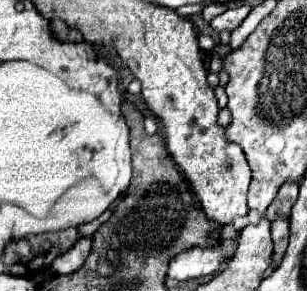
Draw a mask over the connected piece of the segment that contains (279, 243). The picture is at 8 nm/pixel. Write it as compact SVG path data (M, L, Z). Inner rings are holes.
M278 218L272 222L272 242L274 242L274 252L272 252L272 262L270 266L278 266L284 250L288 246L288 220L286 218Z

